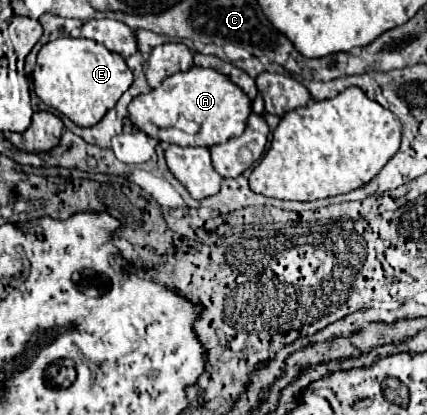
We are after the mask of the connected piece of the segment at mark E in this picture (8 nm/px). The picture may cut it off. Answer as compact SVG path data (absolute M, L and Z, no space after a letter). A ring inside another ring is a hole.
M61 37L49 41L37 53L37 65L31 73L35 95L79 127L97 125L103 115L115 107L119 97L133 83L133 73L119 53L109 51L91 39Z

